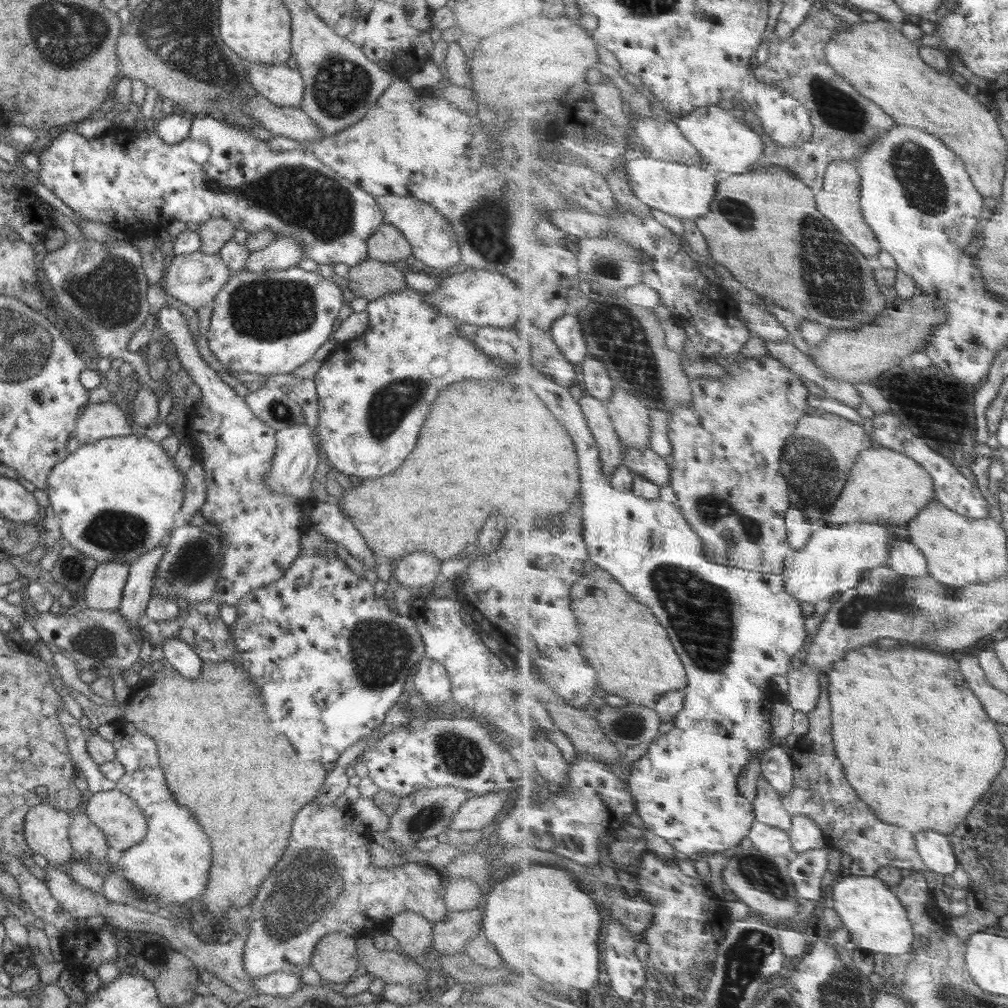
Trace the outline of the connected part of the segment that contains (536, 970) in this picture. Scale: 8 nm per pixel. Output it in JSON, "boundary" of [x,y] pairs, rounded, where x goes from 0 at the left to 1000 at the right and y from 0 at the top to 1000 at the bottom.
{"boundary":[[[530,859],[514,863],[510,869],[502,871],[484,887],[484,895],[480,891],[478,897],[478,926],[484,935],[490,938],[501,960],[514,966],[532,966],[544,974],[567,976],[577,982],[585,982],[591,978],[595,970],[595,923],[597,923],[597,907],[593,903],[593,895],[573,881],[573,875],[562,863],[554,863],[548,859]]]}

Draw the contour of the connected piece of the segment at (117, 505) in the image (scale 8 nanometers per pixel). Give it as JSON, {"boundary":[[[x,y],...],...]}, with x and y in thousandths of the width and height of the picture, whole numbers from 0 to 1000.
{"boundary":[[[131,431],[100,435],[69,448],[50,467],[45,487],[66,540],[97,559],[123,558],[129,561],[141,550],[167,537],[169,528],[179,519],[177,510],[183,498],[183,484],[185,474],[175,463],[173,453],[167,451],[155,437]]]}

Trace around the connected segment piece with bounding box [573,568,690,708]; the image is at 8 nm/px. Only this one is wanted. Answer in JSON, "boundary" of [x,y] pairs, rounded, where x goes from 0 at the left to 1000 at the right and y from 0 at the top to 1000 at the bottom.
{"boundary":[[[592,563],[571,579],[571,583],[568,583],[568,605],[579,627],[578,637],[581,639],[578,641],[581,643],[581,649],[595,669],[595,680],[604,688],[614,689],[627,697],[651,702],[651,698],[661,688],[684,681],[684,667],[673,650],[663,625],[655,619],[649,605],[625,589],[605,566]]]}

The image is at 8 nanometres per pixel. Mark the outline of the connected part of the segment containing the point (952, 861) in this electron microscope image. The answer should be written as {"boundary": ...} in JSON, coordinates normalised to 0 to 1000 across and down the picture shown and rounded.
{"boundary":[[[919,823],[910,828],[910,836],[921,863],[933,868],[944,868],[950,863],[953,856],[941,828]]]}

